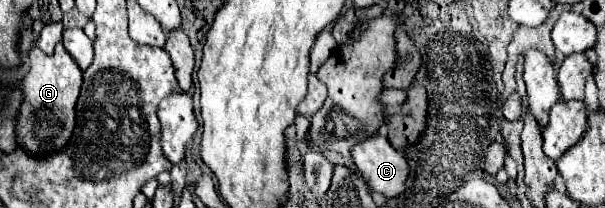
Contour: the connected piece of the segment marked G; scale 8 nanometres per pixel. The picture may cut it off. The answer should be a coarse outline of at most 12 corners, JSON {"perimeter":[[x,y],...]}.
{"perimeter":[[57,44],[31,50],[17,144],[61,150],[75,128],[81,68]]}

